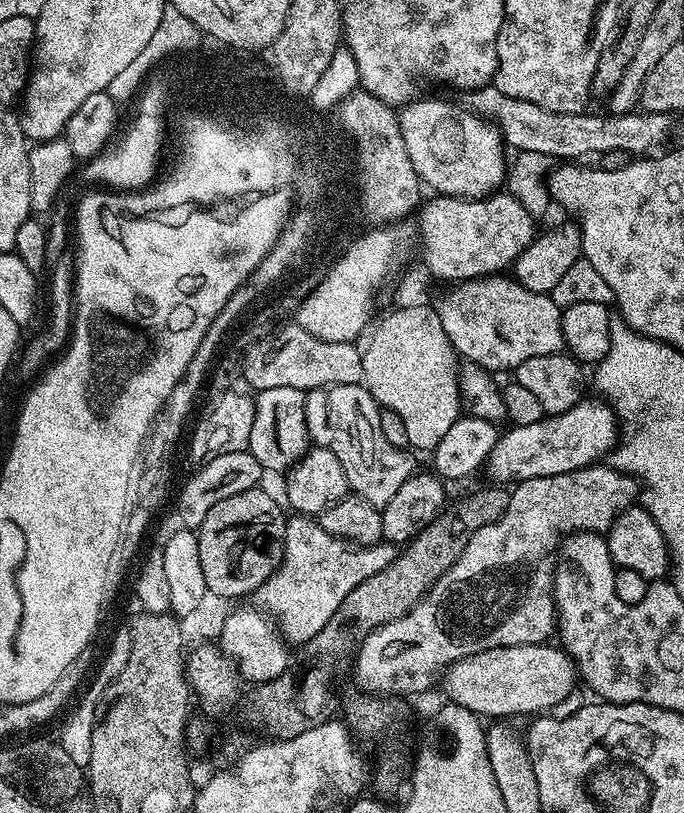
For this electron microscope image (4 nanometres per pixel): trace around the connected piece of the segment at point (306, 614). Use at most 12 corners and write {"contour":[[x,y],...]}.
{"contour":[[289,515],[284,561],[254,604],[299,646],[354,586],[392,564]]}

